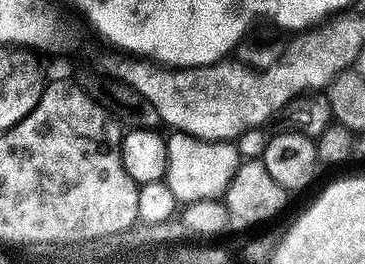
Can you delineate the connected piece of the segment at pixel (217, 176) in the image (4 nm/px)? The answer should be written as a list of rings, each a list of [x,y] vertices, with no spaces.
[[[173,132],[165,145],[167,170],[164,180],[182,205],[224,197],[231,178],[235,178],[235,170],[243,163],[236,143],[227,140],[200,140],[186,132]]]

